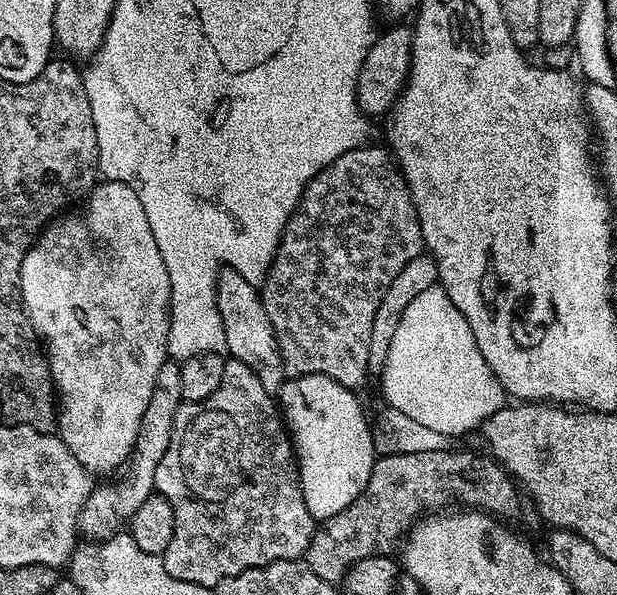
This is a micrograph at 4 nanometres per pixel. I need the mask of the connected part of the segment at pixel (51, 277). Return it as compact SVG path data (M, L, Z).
M102 179L94 184L93 189L83 201L85 212L81 212L78 216L65 216L69 214L61 214L56 217L34 239L29 251L25 253L23 258L23 266L21 267L21 303L25 310L25 315L29 317L29 324L33 327L34 333L43 341L44 347L47 349L47 359L49 362L49 373L53 375L53 387L55 389L56 399L59 401L59 411L55 417L56 427L59 429L61 440L67 446L67 450L71 450L71 454L75 454L75 458L79 458L79 462L90 474L98 474L97 472L113 472L124 465L128 460L129 455L133 453L135 446L135 438L139 434L139 422L143 418L143 410L147 410L147 402L151 402L151 390L155 390L155 378L159 374L159 370L167 362L167 334L169 333L169 299L171 298L171 278L167 274L167 266L163 262L163 254L159 254L159 246L155 246L155 234L151 234L151 225L147 223L147 214L143 210L142 204L139 202L139 197L135 195L135 190L131 190L131 186L127 186L118 180Z

